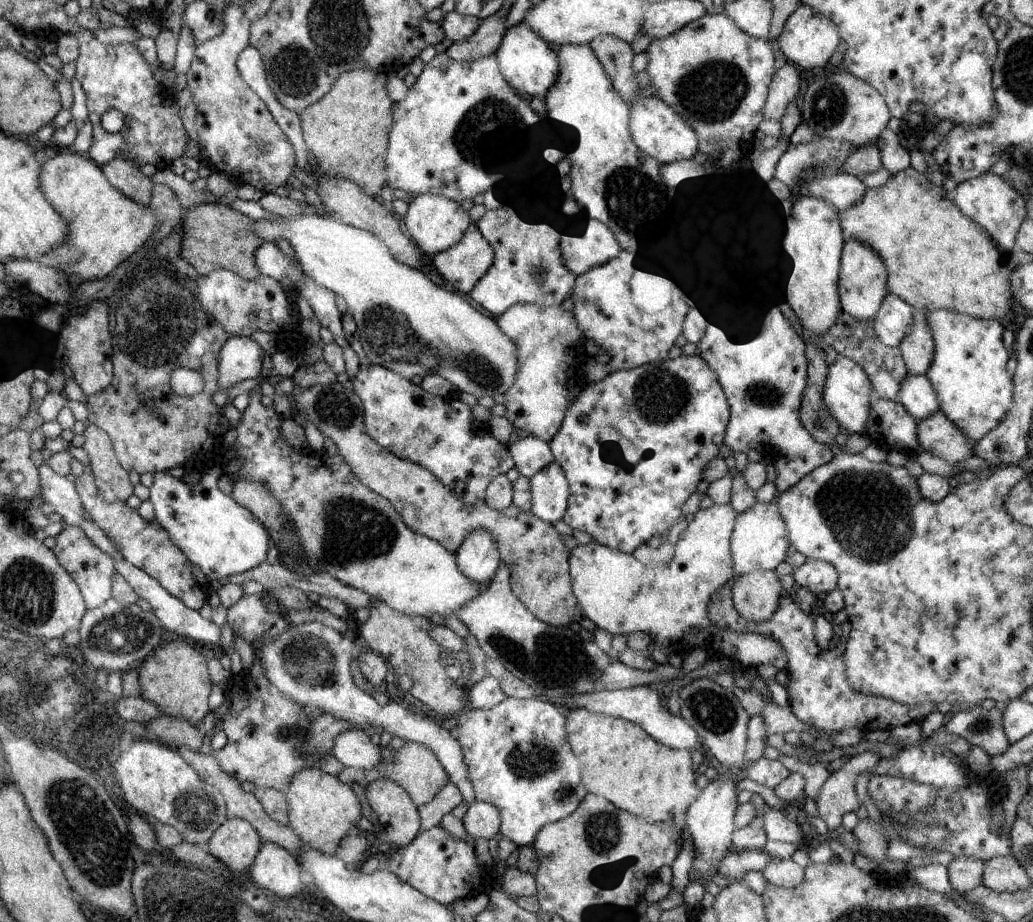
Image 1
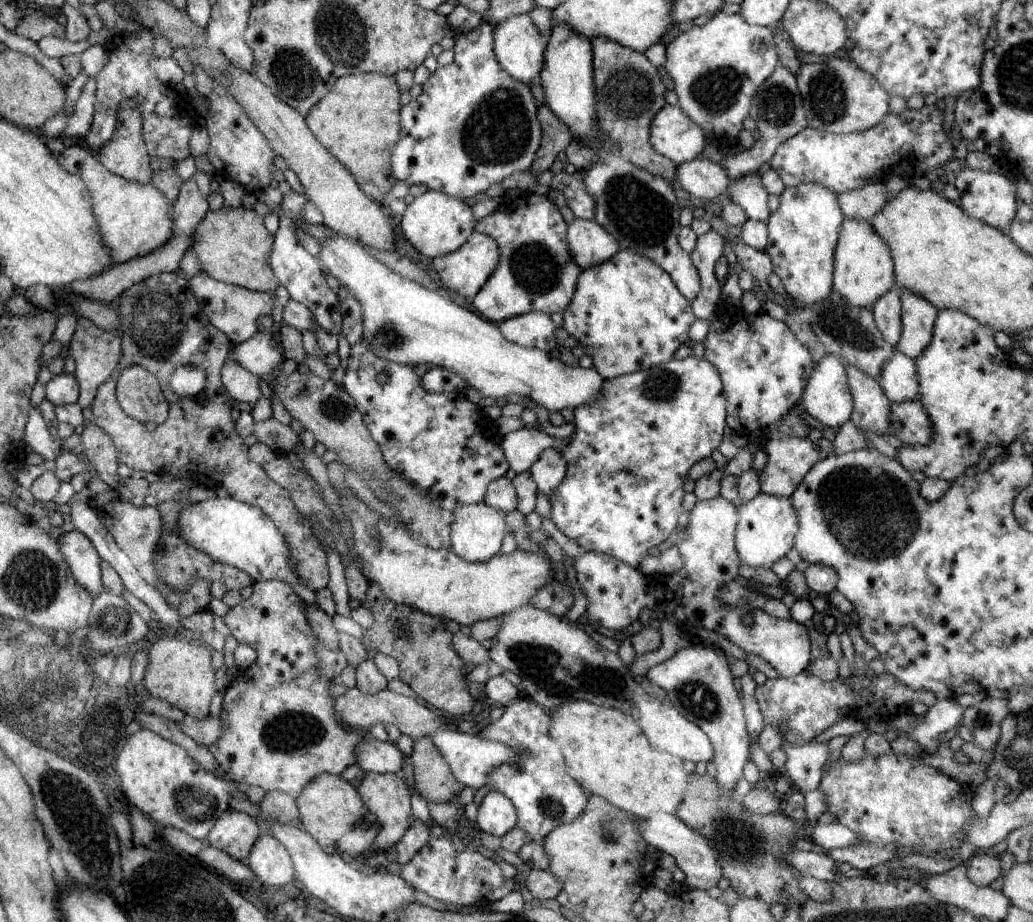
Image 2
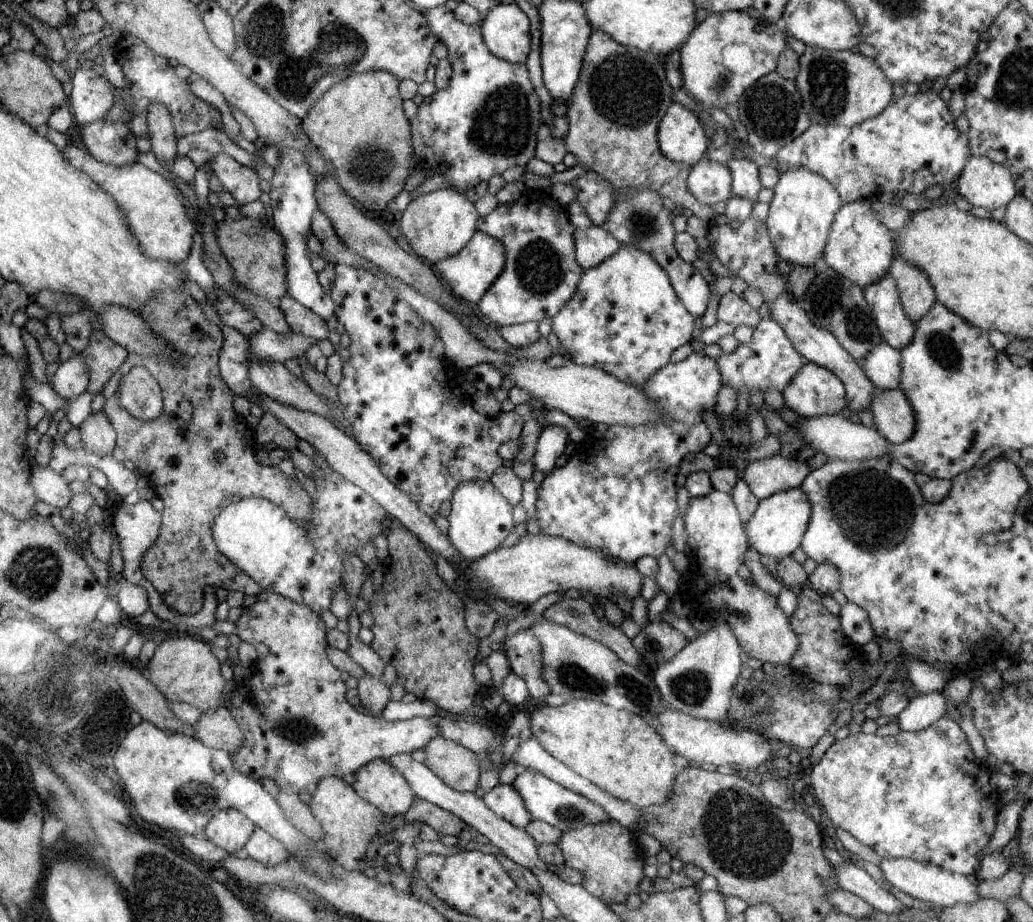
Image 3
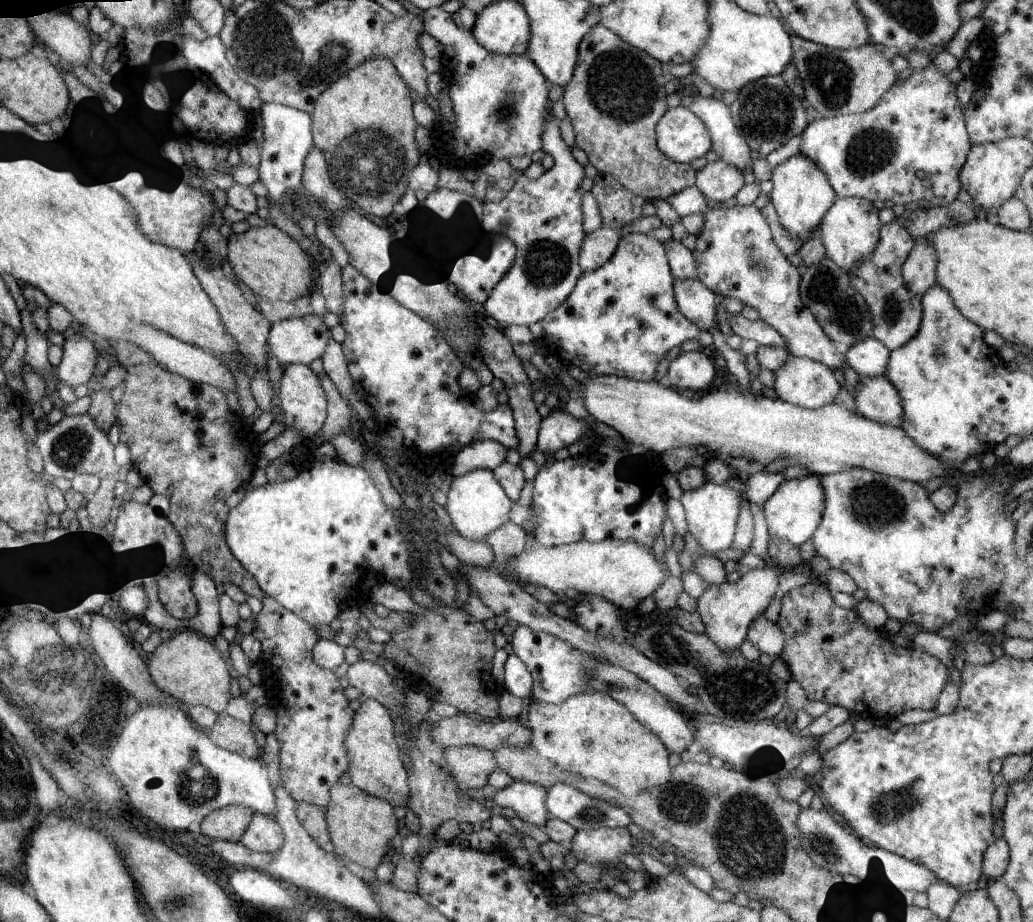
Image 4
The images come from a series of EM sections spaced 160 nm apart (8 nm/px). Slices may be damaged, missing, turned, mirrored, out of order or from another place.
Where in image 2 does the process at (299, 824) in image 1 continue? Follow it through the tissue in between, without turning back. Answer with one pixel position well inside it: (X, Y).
(330, 807)

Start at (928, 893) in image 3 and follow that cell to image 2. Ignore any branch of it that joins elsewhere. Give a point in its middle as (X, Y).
(954, 889)

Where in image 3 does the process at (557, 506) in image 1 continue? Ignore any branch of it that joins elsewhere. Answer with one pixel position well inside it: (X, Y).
(549, 453)

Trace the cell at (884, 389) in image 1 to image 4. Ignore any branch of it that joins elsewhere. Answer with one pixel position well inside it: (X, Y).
(826, 289)

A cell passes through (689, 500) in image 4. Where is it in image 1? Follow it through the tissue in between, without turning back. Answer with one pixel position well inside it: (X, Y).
(613, 589)

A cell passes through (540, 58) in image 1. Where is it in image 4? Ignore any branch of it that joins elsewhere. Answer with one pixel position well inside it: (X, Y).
(503, 27)

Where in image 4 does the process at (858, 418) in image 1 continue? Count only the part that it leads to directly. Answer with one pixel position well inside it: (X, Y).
(801, 381)

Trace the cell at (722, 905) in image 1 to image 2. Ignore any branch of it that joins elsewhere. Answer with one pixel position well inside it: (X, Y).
(752, 920)

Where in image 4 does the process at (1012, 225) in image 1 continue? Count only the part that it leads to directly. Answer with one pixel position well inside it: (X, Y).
(992, 172)

